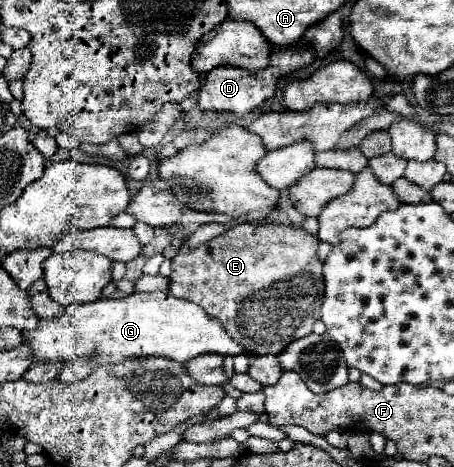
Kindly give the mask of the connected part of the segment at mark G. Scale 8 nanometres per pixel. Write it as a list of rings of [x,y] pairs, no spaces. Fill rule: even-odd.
[[[168,292],[152,294],[130,294],[124,298],[100,298],[88,304],[66,306],[66,314],[58,320],[40,320],[40,326],[34,332],[22,332],[24,340],[34,350],[34,360],[78,360],[94,356],[98,366],[118,362],[128,356],[166,356],[180,364],[190,362],[192,358],[216,352],[222,356],[248,356],[256,354],[240,348],[222,324],[208,316],[198,304],[174,298]]]

